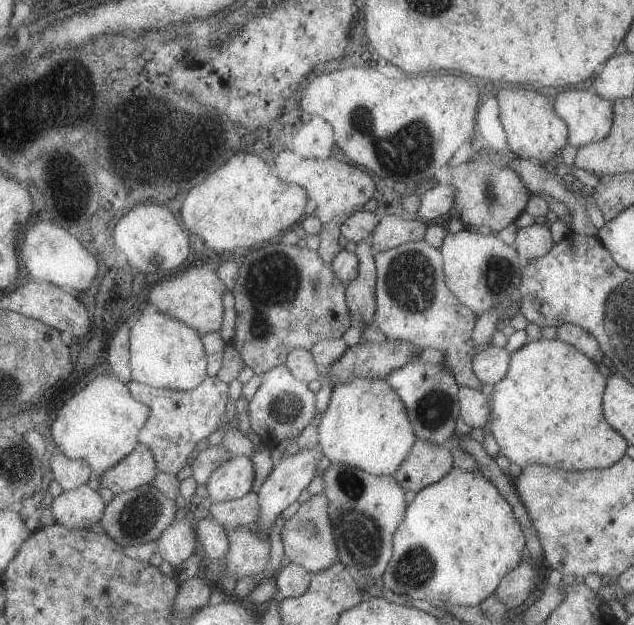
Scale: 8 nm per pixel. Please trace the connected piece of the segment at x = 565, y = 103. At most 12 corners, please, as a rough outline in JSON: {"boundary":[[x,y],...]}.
{"boundary":[[590,90],[553,100],[581,147],[609,135],[613,103]]}

